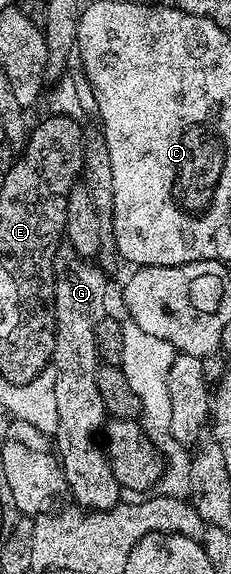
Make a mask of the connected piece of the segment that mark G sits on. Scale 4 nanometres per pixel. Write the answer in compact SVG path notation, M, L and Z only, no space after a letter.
M61 246L56 251L54 274L56 333L51 367L58 370L58 382L54 385L58 401L58 430L54 434L54 448L64 470L67 491L72 491L76 499L73 501L85 510L107 512L122 500L122 489L114 478L114 470L108 465L107 451L98 439L106 423L106 413L102 394L98 394L102 361L96 349L96 331L98 322L102 322L102 318L110 312L108 280L96 262L79 256L69 246Z

